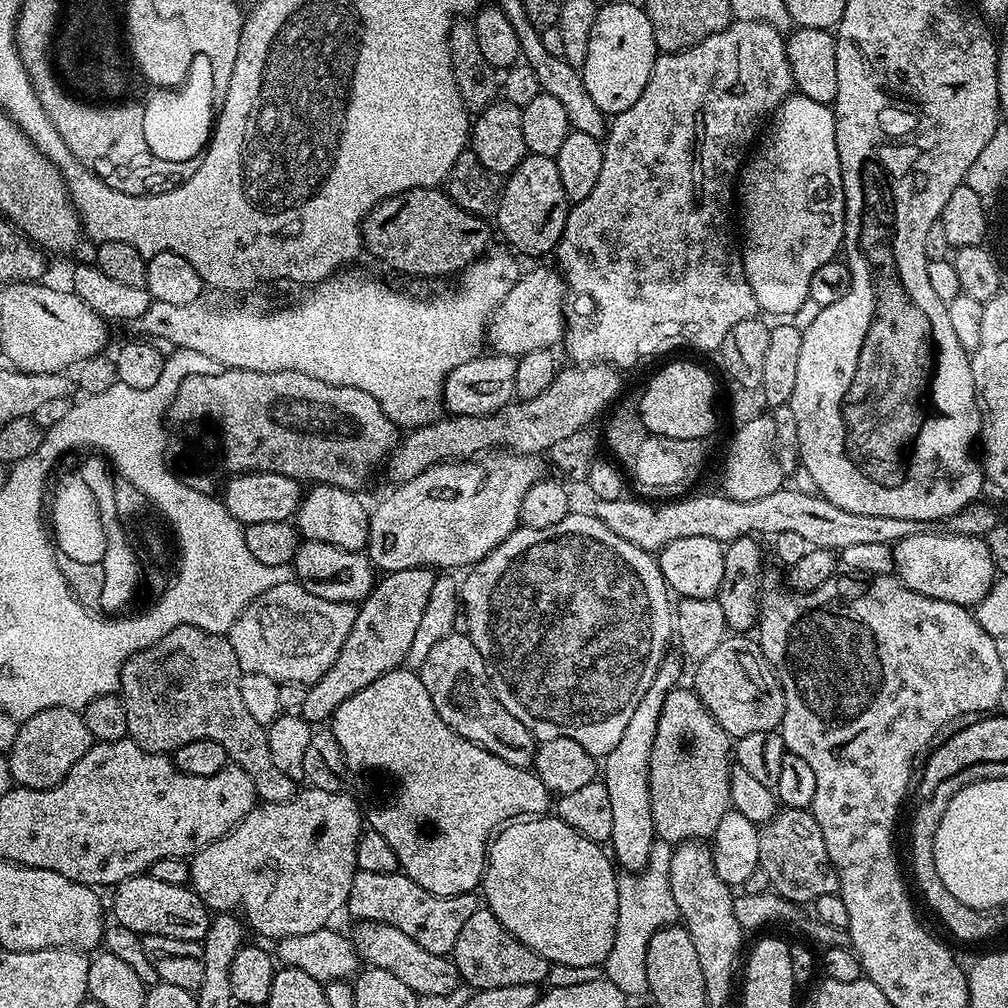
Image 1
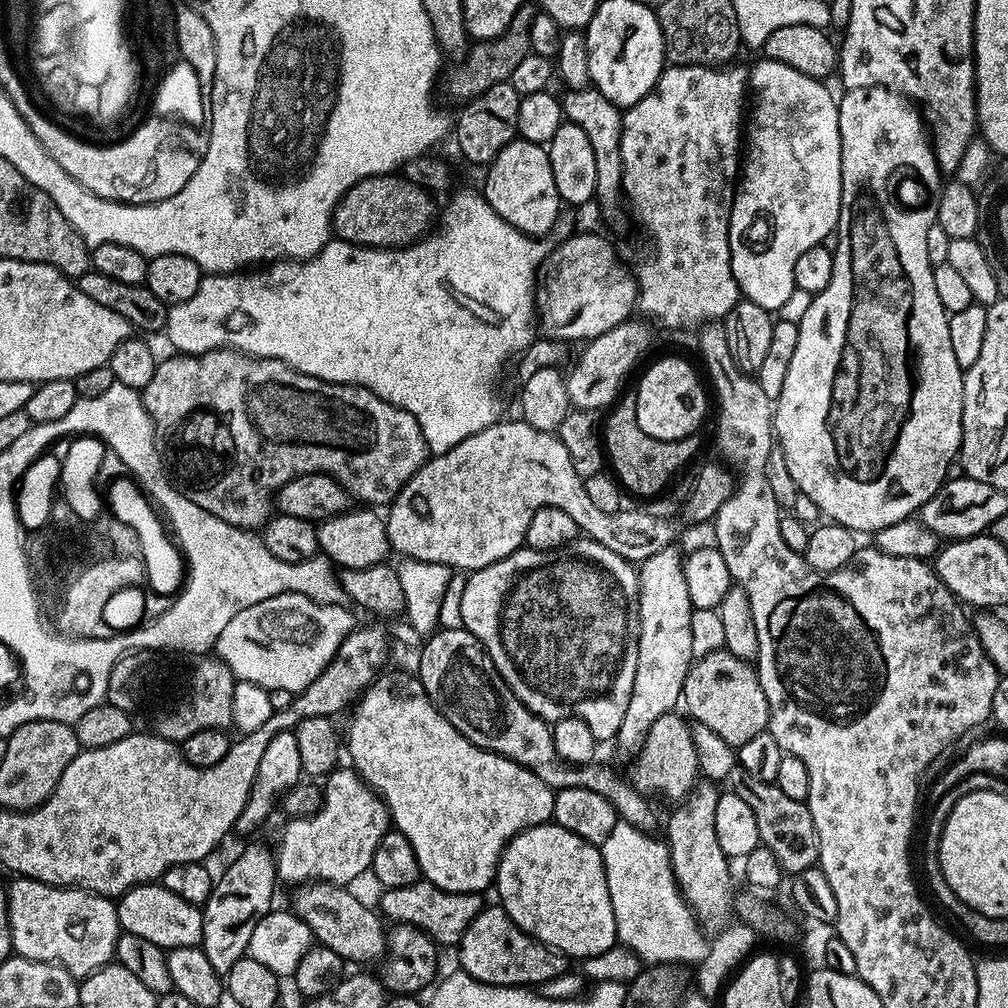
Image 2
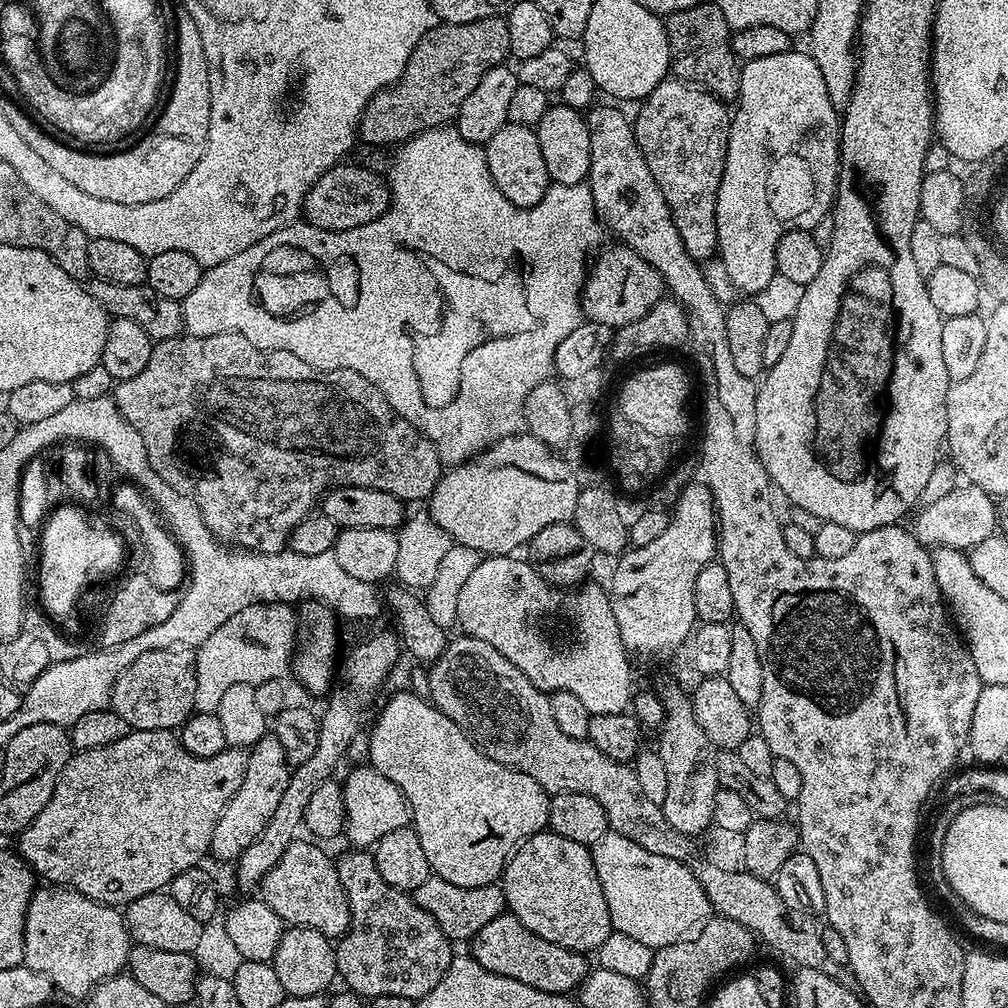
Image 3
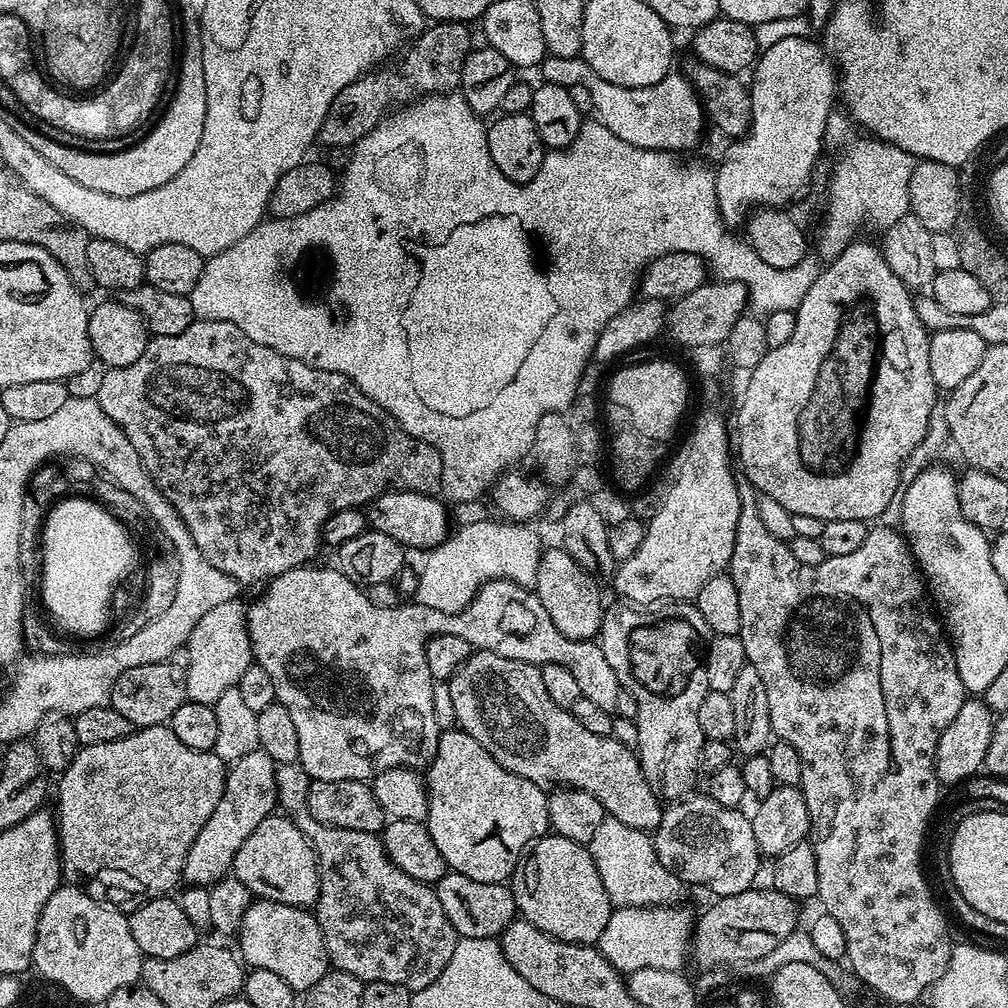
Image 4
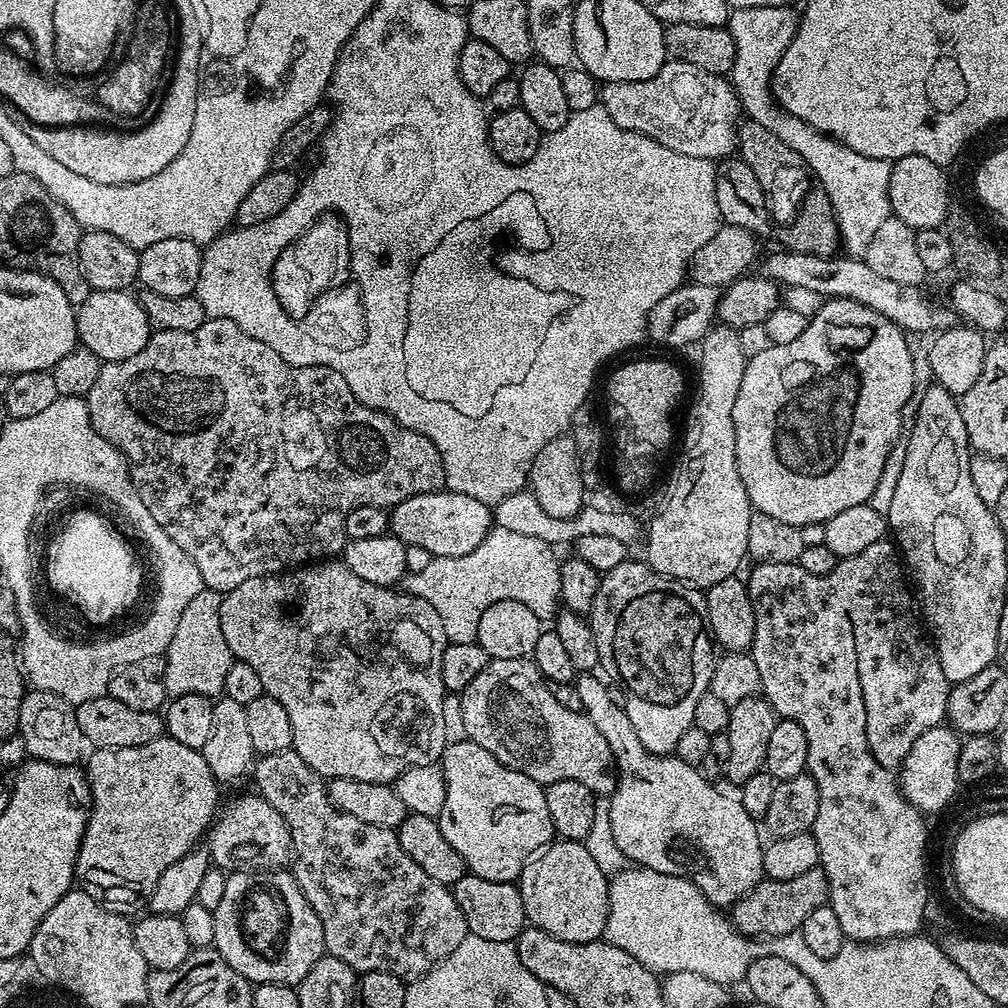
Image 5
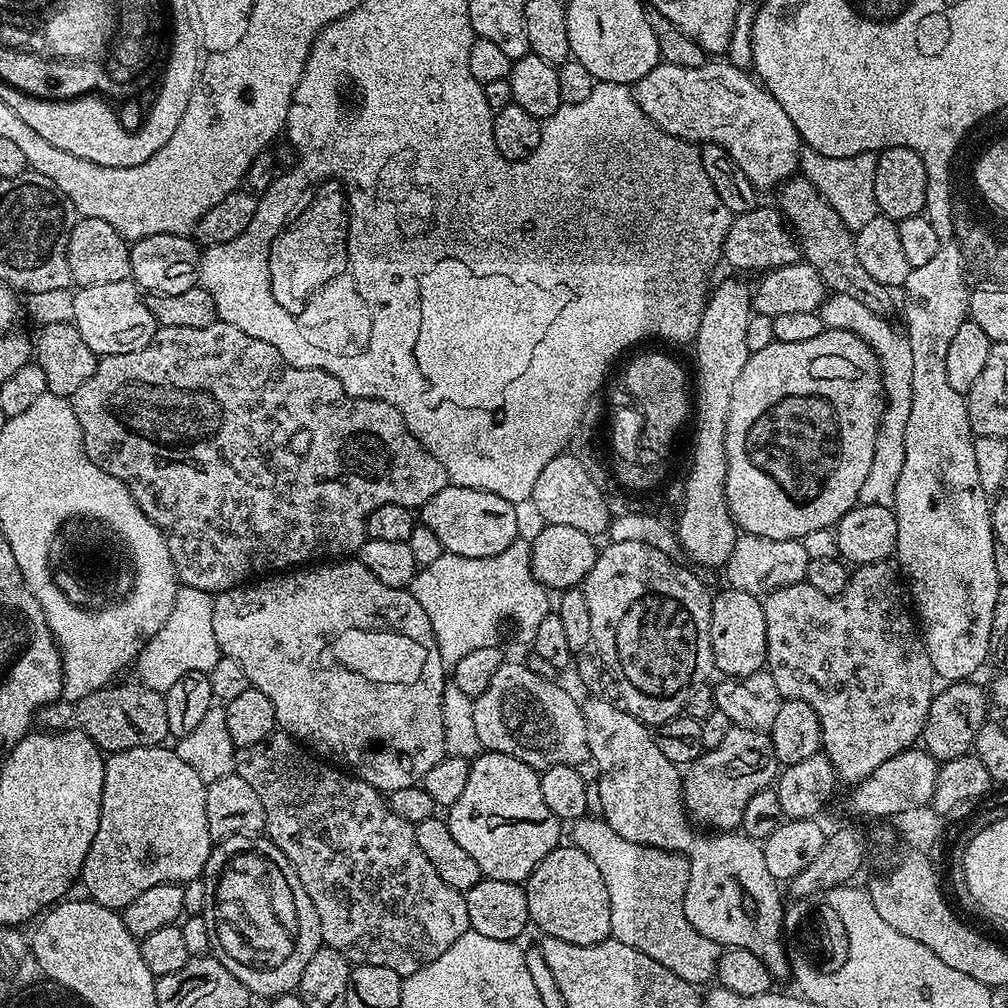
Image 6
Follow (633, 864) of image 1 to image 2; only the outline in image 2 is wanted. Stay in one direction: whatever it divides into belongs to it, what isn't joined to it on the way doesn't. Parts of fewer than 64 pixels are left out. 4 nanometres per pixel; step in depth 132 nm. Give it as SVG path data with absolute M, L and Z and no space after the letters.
M664 548L658 554L650 554L650 558L641 560L638 564L638 670L634 670L634 690L630 694L630 706L626 706L622 726L614 738L614 744L629 754L639 752L650 726L654 726L654 722L658 722L662 714L673 711L677 707L675 704L681 703L686 674L694 663L690 650L690 618L694 609L690 602L690 593L686 590L684 561L678 548Z

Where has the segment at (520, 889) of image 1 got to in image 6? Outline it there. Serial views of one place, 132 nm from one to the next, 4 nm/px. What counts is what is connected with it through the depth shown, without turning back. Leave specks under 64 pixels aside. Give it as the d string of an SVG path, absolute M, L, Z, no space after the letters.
M558 846L528 875L524 893L528 903L528 919L541 928L544 936L562 938L578 946L590 946L612 935L610 926L610 894L604 875L590 858L575 846Z

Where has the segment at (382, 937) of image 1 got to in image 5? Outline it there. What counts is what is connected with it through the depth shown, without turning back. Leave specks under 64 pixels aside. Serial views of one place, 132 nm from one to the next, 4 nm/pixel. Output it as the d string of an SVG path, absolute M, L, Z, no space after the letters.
M259 794L251 795L240 796L219 809L207 837L209 840L206 840L211 863L223 870L283 869L287 865L284 863L287 860L289 863L294 856L290 830L282 814L278 814L270 802L263 800Z

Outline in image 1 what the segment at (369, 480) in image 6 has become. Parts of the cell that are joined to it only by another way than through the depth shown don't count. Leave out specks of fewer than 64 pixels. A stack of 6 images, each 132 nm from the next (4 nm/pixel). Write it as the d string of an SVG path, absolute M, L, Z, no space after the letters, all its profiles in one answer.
M225 368L222 374L206 374L186 378L182 386L178 386L178 394L172 399L170 409L170 448L176 451L174 464L175 471L191 486L200 492L211 493L212 475L215 472L223 474L239 474L241 472L277 472L287 476L305 478L304 476L316 476L312 478L330 478L330 483L339 488L345 488L347 492L359 493L360 487L372 476L376 467L383 465L388 457L392 455L393 448L398 443L397 425L393 424L389 416L366 394L366 390L347 388L346 386L334 386L322 382L318 378L310 378L310 374L302 374L294 370L282 370L281 372L263 372L262 370L242 370L241 368Z

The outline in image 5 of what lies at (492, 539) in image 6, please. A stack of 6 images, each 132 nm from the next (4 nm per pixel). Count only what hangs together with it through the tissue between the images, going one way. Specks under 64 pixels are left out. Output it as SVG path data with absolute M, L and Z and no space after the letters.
M447 490L414 494L414 498L406 498L406 502L398 502L390 509L391 535L397 536L405 546L423 546L432 557L462 558L462 554L470 554L482 546L493 527L493 509L478 502L478 498L470 498L470 494Z

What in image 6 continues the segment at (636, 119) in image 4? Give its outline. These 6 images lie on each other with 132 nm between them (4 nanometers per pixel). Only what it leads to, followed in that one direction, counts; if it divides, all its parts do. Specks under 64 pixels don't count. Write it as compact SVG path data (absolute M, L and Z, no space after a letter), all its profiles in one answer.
M709 62L697 68L656 64L634 86L638 106L666 134L722 146L758 190L779 189L800 167L802 141L798 130L790 122L790 114L745 69L723 63Z

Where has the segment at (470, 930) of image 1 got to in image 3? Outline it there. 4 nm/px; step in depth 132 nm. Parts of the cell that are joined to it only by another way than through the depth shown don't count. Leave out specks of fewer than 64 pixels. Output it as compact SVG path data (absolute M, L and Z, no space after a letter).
M511 914L494 918L494 922L482 926L482 930L478 930L478 934L472 937L470 947L472 947L470 954L486 971L502 974L506 978L514 978L514 982L526 982L526 986L534 986L538 990L549 992L555 996L575 993L590 971L589 957L585 953L575 952L566 946L546 942L546 938L534 934L534 930L526 930L526 926L522 926L520 919Z

